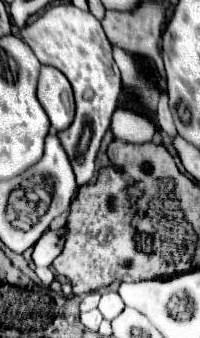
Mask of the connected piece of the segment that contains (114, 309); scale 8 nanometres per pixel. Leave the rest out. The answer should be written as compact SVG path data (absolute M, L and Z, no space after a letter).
M106 292L106 294L102 294L98 308L106 320L114 320L124 310L124 302L118 296L118 292Z

